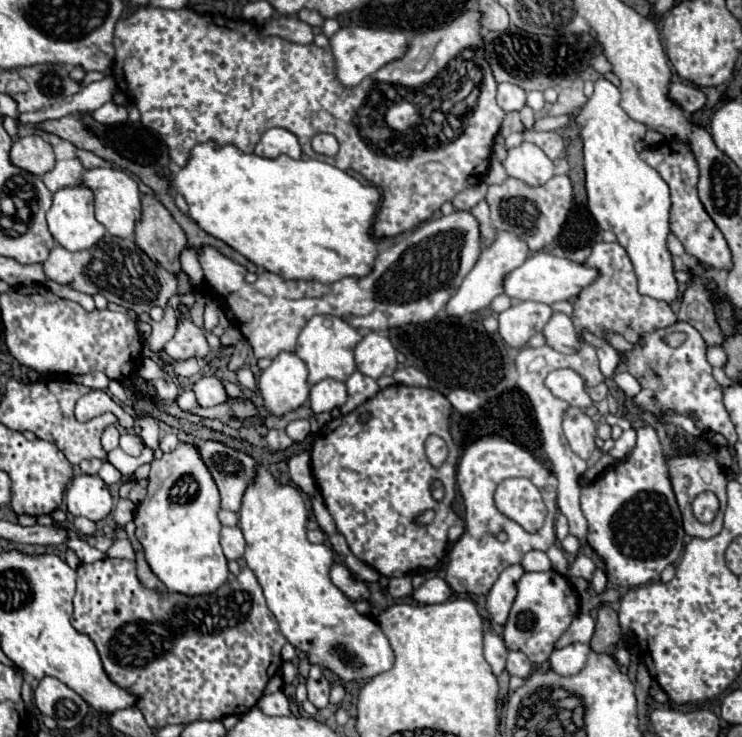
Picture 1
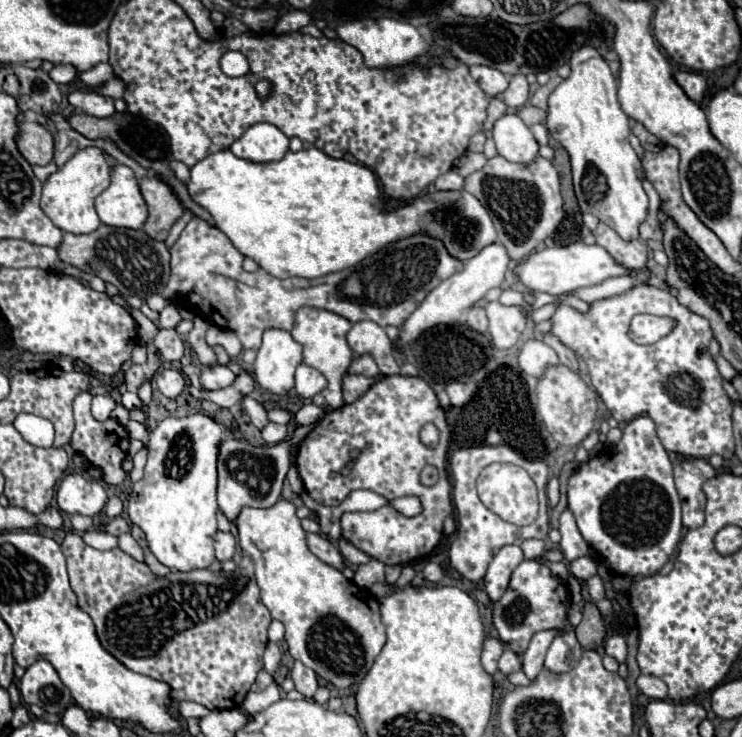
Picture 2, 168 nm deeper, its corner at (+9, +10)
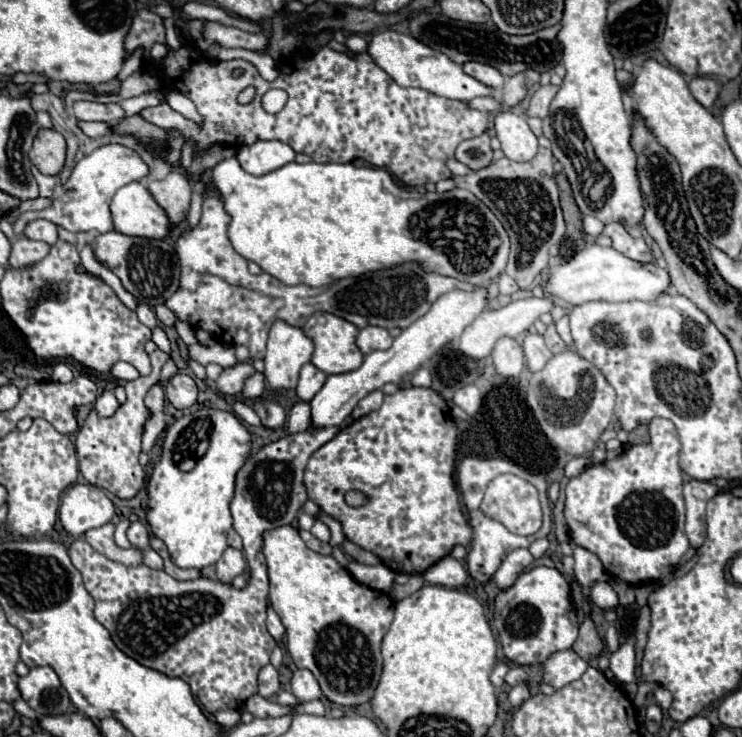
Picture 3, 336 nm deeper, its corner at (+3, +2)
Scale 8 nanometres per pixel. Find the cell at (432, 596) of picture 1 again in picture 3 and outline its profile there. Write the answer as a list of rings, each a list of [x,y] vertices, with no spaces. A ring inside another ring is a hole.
[[[447,556],[443,560],[439,560],[435,566],[431,566],[423,578],[429,584],[439,584],[439,586],[447,586],[447,588],[457,588],[467,580],[467,570],[465,566],[455,560],[453,556]]]

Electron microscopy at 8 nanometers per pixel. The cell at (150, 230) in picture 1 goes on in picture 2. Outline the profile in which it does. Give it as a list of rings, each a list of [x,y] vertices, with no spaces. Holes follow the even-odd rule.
[[[155,176],[139,180],[139,188],[141,188],[141,194],[143,194],[147,208],[149,208],[149,216],[143,224],[143,230],[149,238],[165,242],[169,228],[183,214],[181,202],[175,198],[175,194],[169,190],[169,186],[163,184]]]

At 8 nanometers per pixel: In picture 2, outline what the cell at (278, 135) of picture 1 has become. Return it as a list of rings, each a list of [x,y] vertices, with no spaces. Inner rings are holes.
[[[255,124],[231,146],[231,152],[251,162],[275,162],[289,150],[289,138],[273,124]]]

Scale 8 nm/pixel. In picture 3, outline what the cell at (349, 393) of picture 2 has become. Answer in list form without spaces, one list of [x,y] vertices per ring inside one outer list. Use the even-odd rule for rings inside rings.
[[[375,390],[375,392],[367,394],[367,396],[357,404],[357,408],[353,410],[351,416],[357,420],[357,418],[361,418],[361,416],[373,412],[373,410],[377,410],[381,404],[383,404],[383,392],[381,392],[381,390]]]

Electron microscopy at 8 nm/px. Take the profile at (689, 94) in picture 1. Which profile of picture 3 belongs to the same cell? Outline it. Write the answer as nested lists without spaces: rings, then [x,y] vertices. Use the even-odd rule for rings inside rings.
[[[697,76],[697,78],[693,78],[693,80],[689,82],[689,90],[691,90],[691,94],[695,96],[695,100],[697,100],[701,106],[705,106],[705,108],[709,108],[709,106],[715,102],[717,94],[719,94],[717,82],[711,80],[711,78],[707,78],[707,76]]]

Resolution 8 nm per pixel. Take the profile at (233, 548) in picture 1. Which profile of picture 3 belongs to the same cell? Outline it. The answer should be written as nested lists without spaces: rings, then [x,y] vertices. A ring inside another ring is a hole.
[[[227,548],[221,556],[221,560],[215,564],[217,568],[217,578],[223,584],[231,584],[231,580],[239,574],[243,574],[245,570],[245,556],[243,552],[235,550],[235,548]]]

